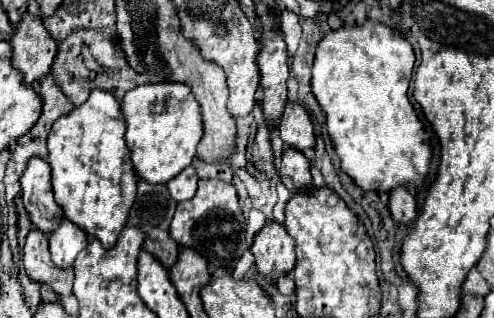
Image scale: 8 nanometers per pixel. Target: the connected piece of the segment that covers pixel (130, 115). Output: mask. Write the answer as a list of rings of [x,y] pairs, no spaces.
[[[182,82],[142,84],[126,92],[120,108],[126,120],[126,144],[130,148],[136,174],[150,184],[164,184],[172,178],[168,182],[170,196],[176,202],[190,200],[196,194],[198,184],[196,170],[190,166],[190,162],[196,156],[196,144],[202,138],[200,106],[194,100],[192,90]]]

